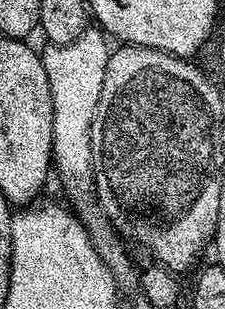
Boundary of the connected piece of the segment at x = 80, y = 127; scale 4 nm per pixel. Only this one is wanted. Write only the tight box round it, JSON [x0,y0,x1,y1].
[42,26,140,293]

